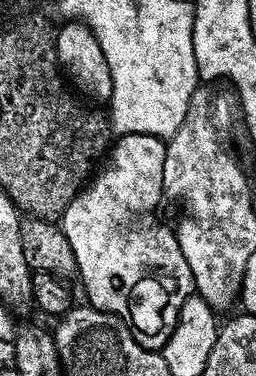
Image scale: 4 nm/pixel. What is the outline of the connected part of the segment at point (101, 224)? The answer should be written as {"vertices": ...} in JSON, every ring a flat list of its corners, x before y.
{"vertices":[[137,132,120,136,117,141,106,163,91,177,90,183,81,188,70,206,66,206,58,223,70,242,70,250,74,250,78,280,84,283,87,303,99,312,109,312,124,321,139,345,159,351,178,322,182,302,194,292,190,266,186,258,182,258,175,231,152,213,160,200,165,199,162,166,166,166,166,144,161,137]]}

